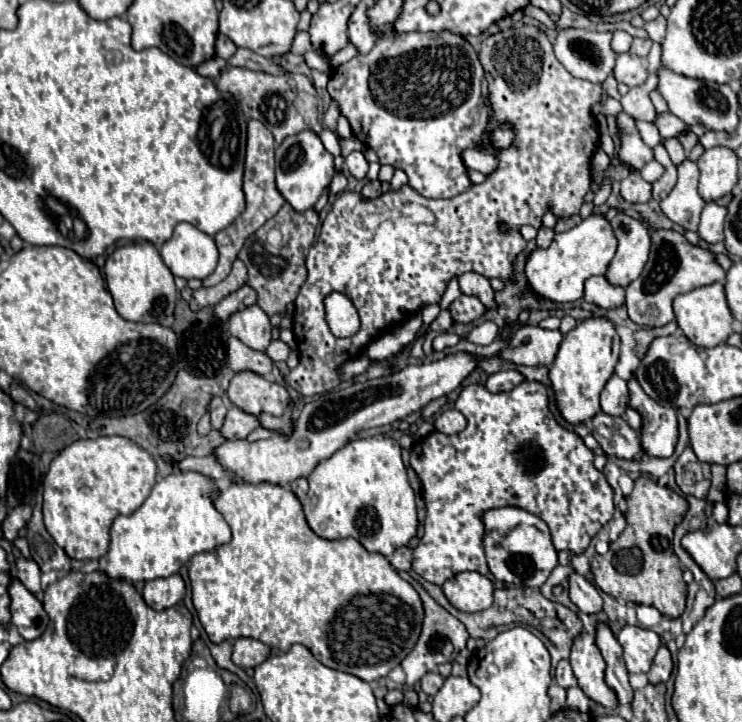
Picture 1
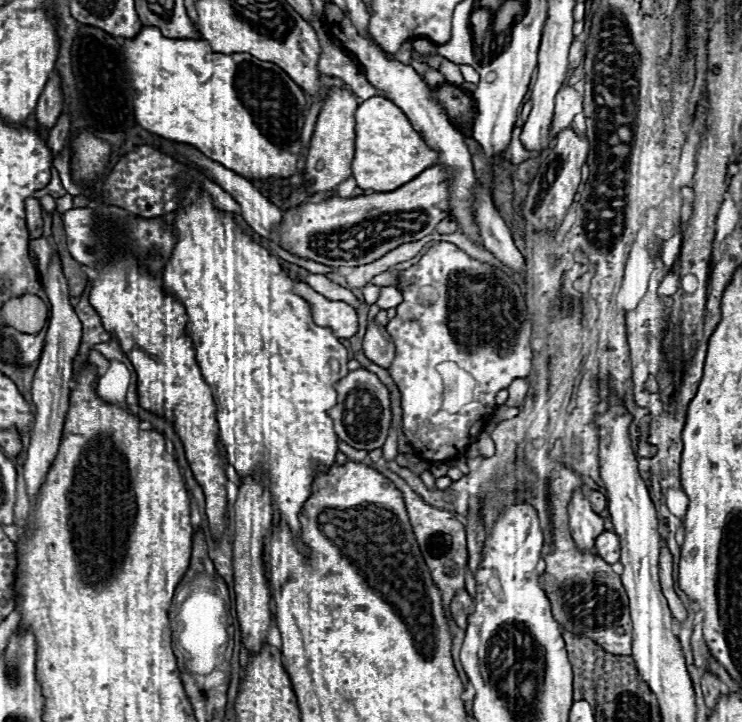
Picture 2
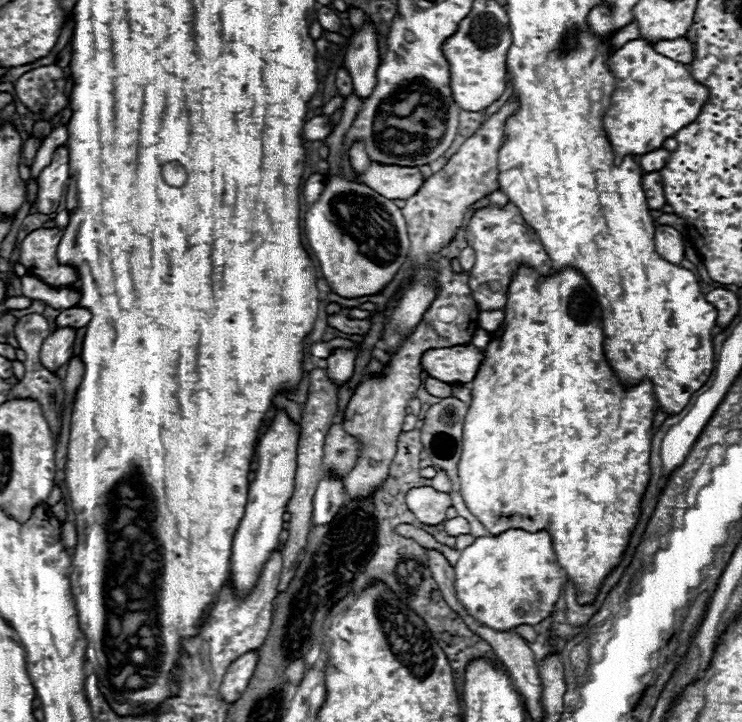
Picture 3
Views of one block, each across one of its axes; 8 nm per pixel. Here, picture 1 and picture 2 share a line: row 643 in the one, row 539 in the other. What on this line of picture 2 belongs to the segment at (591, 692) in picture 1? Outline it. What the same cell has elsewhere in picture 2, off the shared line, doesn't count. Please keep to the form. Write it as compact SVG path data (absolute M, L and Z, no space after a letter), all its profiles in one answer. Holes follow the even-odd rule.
M584 484L572 492L572 498L568 502L568 518L570 518L570 532L580 550L594 552L596 538L604 532L604 520L592 512L590 508L590 486Z

